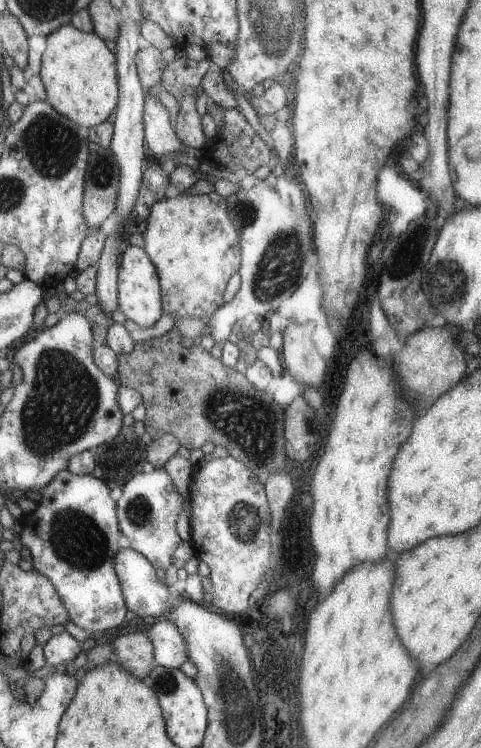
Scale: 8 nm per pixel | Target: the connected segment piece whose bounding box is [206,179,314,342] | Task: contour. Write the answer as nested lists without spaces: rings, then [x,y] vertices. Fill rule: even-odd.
[[[257,179],[250,190],[240,187],[238,192],[228,196],[227,203],[231,210],[232,219],[235,220],[235,226],[240,230],[240,238],[244,240],[243,265],[238,270],[238,274],[241,276],[239,290],[232,300],[224,303],[220,310],[212,314],[206,326],[206,333],[211,334],[215,342],[228,341],[232,326],[237,320],[247,317],[264,319],[276,311],[284,300],[288,300],[298,290],[302,280],[306,278],[308,268],[310,268],[308,260],[312,258],[312,250],[314,250],[314,244],[312,244],[312,222],[310,222],[308,214],[300,216],[296,208],[286,206],[278,191],[274,190],[270,184],[266,184],[264,180]]]

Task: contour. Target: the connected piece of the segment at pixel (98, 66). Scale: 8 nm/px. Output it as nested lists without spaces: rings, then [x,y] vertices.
[[[71,23],[60,26],[46,37],[46,50],[41,56],[40,78],[47,92],[46,101],[61,115],[72,119],[83,132],[106,121],[119,104],[119,68],[116,68],[116,57],[108,50],[106,41],[95,32],[82,32]]]

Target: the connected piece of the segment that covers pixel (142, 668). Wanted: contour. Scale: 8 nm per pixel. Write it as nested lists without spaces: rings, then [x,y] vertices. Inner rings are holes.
[[[144,632],[122,634],[111,642],[116,654],[116,663],[126,671],[130,671],[136,678],[145,679],[152,672],[155,662],[155,646],[150,636]]]

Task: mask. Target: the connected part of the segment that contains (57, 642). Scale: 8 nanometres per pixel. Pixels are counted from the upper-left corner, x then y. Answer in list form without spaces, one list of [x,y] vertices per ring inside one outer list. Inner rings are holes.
[[[66,630],[52,635],[43,647],[47,668],[58,670],[60,673],[64,671],[67,664],[73,664],[80,652],[84,652],[82,643]]]

